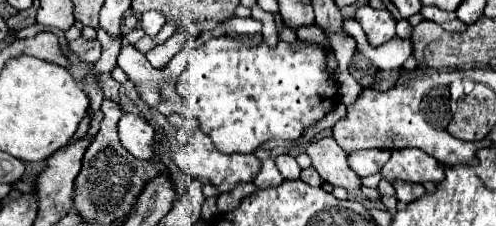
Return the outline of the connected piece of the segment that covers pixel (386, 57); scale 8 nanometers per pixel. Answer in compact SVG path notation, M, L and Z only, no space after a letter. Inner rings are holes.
M345 19L343 29L347 29L355 37L359 53L365 59L369 59L369 63L375 69L381 69L381 71L399 69L411 57L411 39L393 37L391 41L383 43L381 47L371 47L367 41L367 35L363 35L363 29L355 19Z

